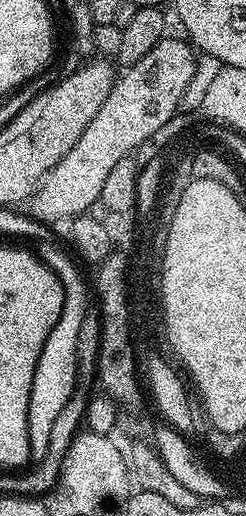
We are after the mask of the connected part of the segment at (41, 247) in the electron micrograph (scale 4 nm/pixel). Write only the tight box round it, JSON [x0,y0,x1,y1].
[28,242,88,461]

